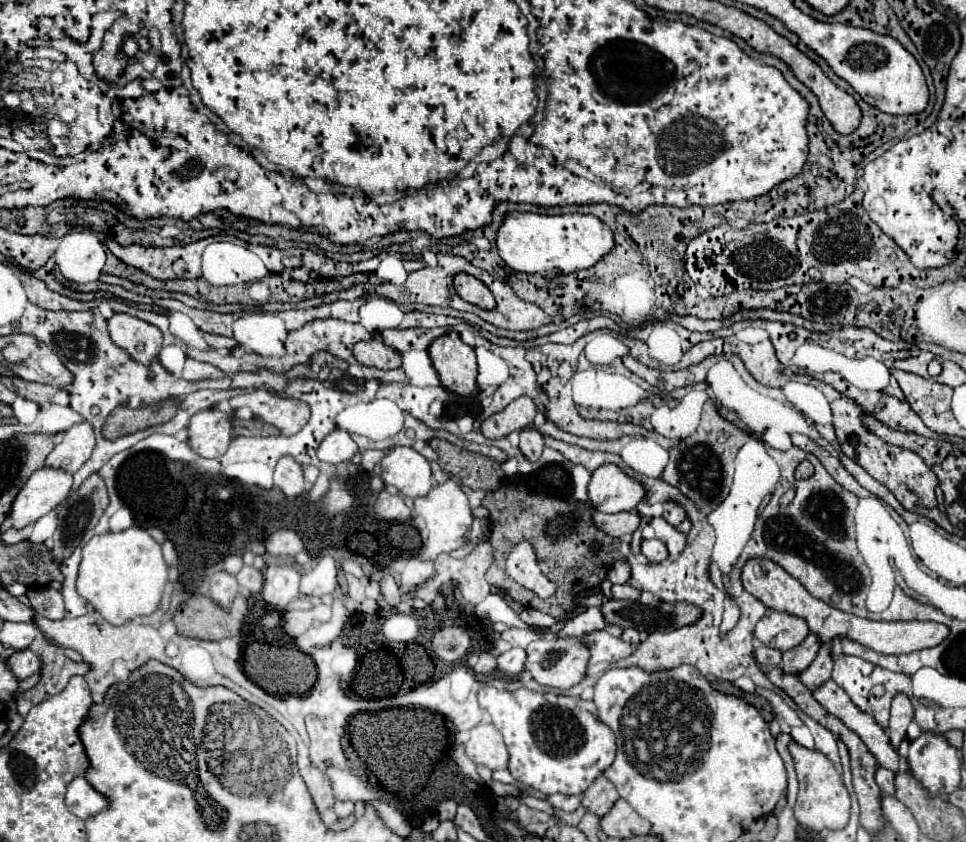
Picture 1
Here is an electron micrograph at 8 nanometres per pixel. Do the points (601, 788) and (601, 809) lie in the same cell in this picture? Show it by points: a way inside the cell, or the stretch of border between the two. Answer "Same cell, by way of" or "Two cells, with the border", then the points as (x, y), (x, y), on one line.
Same cell, by way of (595, 798)

